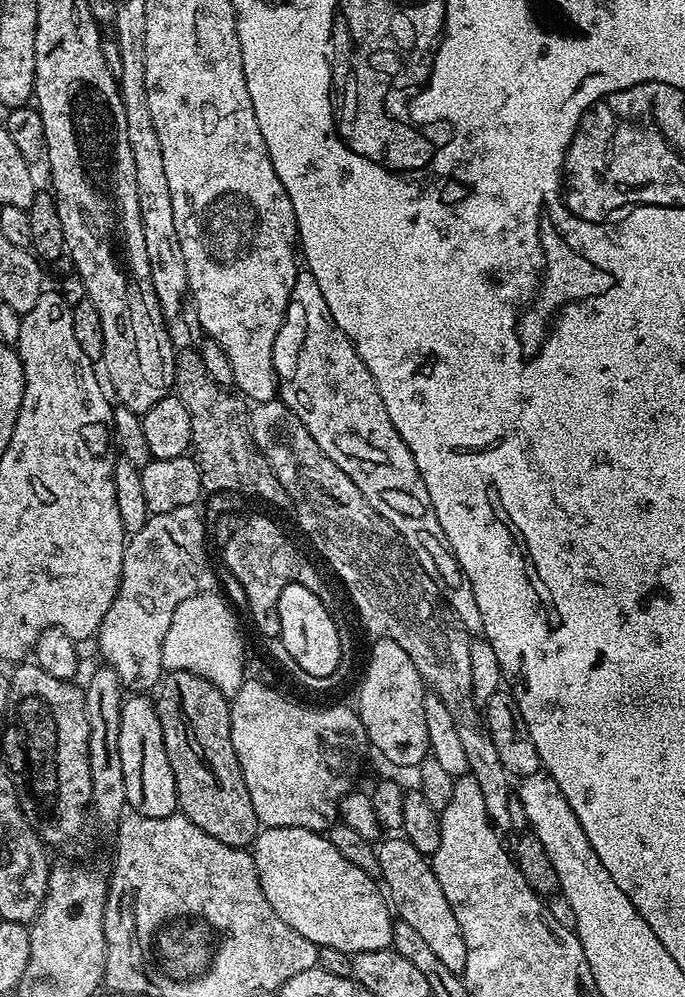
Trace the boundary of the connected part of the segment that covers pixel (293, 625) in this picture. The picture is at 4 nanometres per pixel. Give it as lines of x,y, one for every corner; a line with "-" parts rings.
288,584
284,587
282,598
278,598
278,618
279,643
284,644
294,662
312,678
333,676
340,660
339,628
314,590
306,590
301,584

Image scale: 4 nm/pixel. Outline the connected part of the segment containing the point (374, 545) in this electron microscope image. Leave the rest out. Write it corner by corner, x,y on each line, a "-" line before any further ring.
277,398
256,404
251,409
248,426
252,430
253,442
270,462
278,482
282,482
291,507
293,509
296,507
296,520
300,523
301,530
312,539
311,547
313,549
316,547
321,552
320,556
336,574
339,583
347,588
351,603
355,605
356,612
360,615
361,625
365,629
368,627
373,632
371,634
373,637
398,642
398,646
402,646
406,654
410,654
410,662
414,662
425,685
435,695
440,696
442,702
446,702
446,706
450,706
454,714
454,727
458,729
458,738
462,741
466,754
468,771
482,789
486,814
497,829
511,829
510,798
514,795
514,788
513,785
512,788
508,785
509,774
502,766
502,761
498,759
498,750
494,750
494,742
488,733
481,709
472,699
470,646
473,637
464,629
460,619
452,613
448,603
441,598
430,574
426,574
426,570
422,570
422,566
413,558
411,550
398,534
398,530
394,530
394,526
390,526
390,522
386,522
386,518
382,518
382,514
378,514
378,510
374,510
374,506
366,502
362,490
358,490
358,486
354,486
354,482
350,482
350,478
346,478
346,474
342,474
342,470
338,470
338,466
334,466
334,462
326,458
318,442
310,438
310,430
302,426
298,414
291,412
284,405
283,400

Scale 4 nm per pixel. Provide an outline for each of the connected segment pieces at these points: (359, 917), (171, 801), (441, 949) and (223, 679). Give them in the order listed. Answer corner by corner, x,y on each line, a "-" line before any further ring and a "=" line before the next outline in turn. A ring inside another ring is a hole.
264,828
250,851
266,902
270,902
270,906
274,906
274,914
278,914
286,926
298,930
302,938
320,948
333,948
349,954
392,947
394,916
381,885
368,876
366,870
358,870
354,862
346,862
346,858
330,846
327,835
305,828
=
132,694
122,706
122,722
118,722
118,750
122,754
122,778
126,778
126,804
137,816
166,818
177,811
174,770
166,758
166,746
162,738
162,722
158,722
156,705
148,694
=
400,834
381,839
376,844
376,857
380,867
379,879
395,915
408,923
429,944
432,953
449,970
463,973
466,966
466,941
462,939
462,929
454,919
454,910
450,910
450,902
446,902
446,894
442,894
442,886
438,886
438,878
434,878
429,857
418,854
418,850
414,850
414,846
410,846
410,842
=
197,591
195,596
186,598
178,610
174,610
174,622
166,630
162,646
162,658
168,672
193,672
206,678
223,696
233,697
244,685
244,662
246,647
236,625
236,616
228,604
212,592

